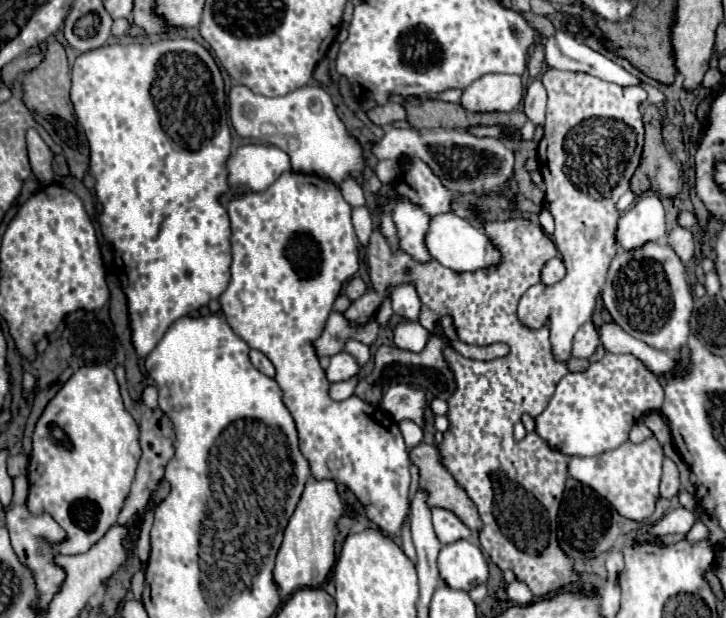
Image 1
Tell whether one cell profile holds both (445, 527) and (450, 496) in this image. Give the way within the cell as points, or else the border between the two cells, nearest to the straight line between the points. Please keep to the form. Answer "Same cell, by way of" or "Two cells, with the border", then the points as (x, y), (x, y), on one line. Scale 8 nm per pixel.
Two cells, with the border (431, 507), (451, 510), (470, 530)

